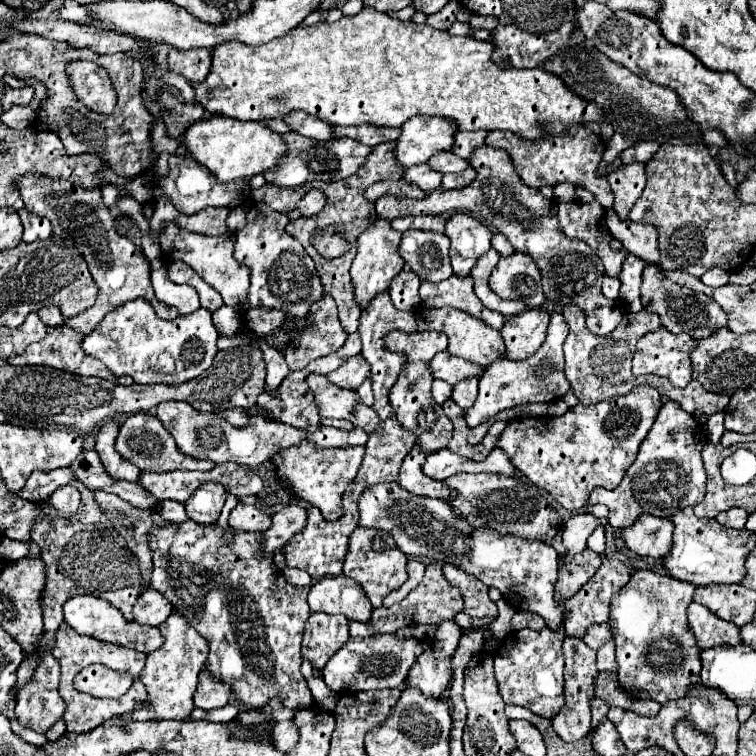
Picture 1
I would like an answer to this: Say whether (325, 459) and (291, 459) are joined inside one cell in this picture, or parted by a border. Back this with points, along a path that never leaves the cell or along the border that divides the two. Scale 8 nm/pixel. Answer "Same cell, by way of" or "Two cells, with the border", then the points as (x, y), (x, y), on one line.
Same cell, by way of (312, 460)

